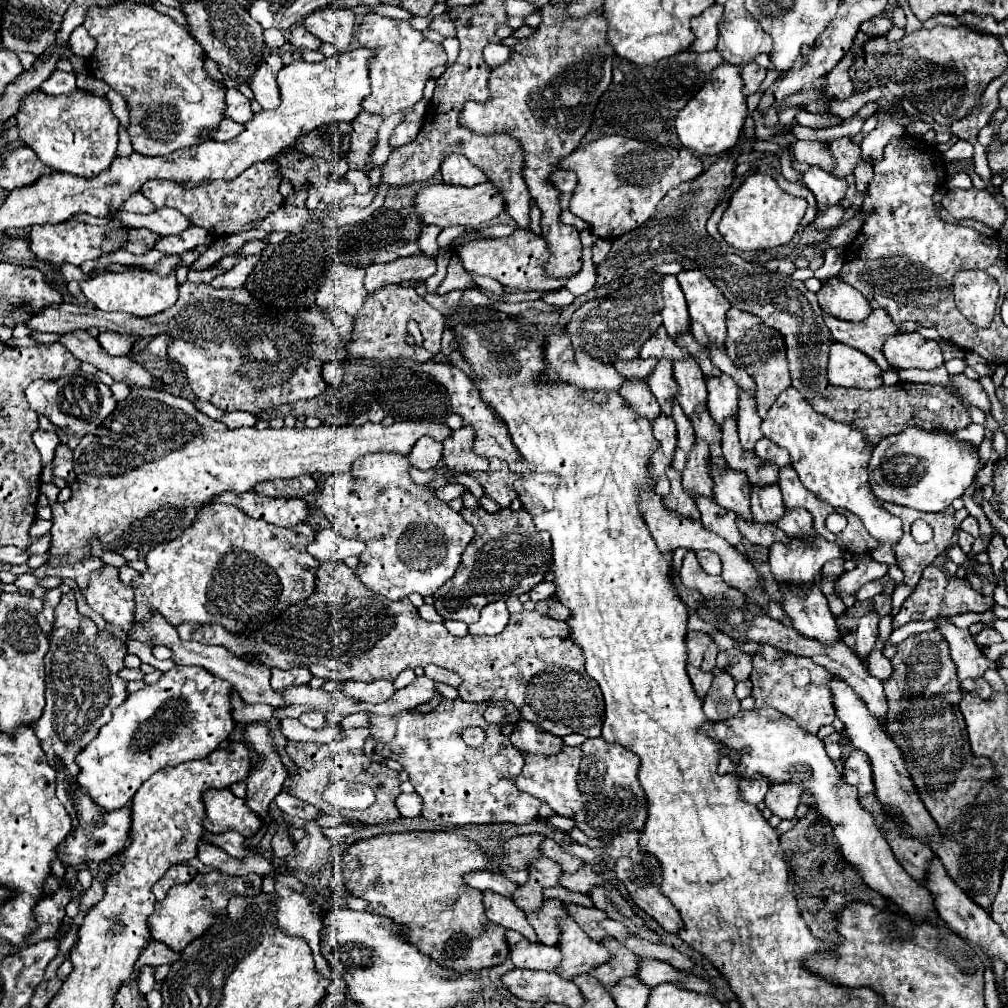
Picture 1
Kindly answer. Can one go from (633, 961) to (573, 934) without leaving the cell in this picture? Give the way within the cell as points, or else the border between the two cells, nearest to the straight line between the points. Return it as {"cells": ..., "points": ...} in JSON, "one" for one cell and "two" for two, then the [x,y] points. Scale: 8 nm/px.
{"cells":"two","points":[[589,973],[591,970],[597,969],[597,966],[602,966],[610,960],[608,950],[601,943]]}

